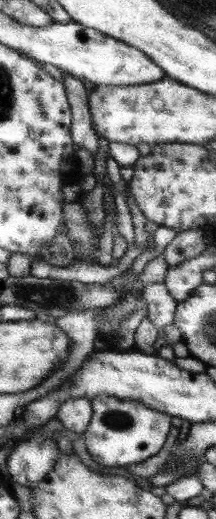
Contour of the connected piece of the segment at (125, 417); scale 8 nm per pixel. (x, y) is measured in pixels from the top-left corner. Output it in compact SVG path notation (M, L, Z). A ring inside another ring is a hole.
M96 396L90 403L91 418L81 437L91 459L104 469L117 467L122 470L125 465L144 461L147 457L152 457L154 453L160 451L160 447L168 435L168 429L170 429L169 415L164 415L164 413L156 410L149 410L146 405L142 405L138 401L120 401L114 397Z

